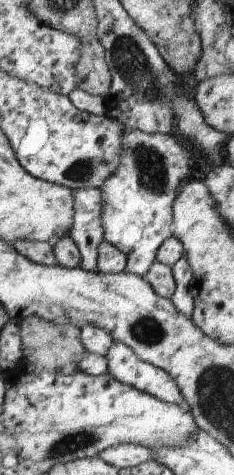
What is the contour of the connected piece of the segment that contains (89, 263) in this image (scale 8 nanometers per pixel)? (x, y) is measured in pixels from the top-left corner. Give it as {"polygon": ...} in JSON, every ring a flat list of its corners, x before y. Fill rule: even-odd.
{"polygon":[[79,188,72,190,74,224,69,233,78,245,84,270,97,271,99,244,104,240,104,231,100,222,102,193,97,188]]}

